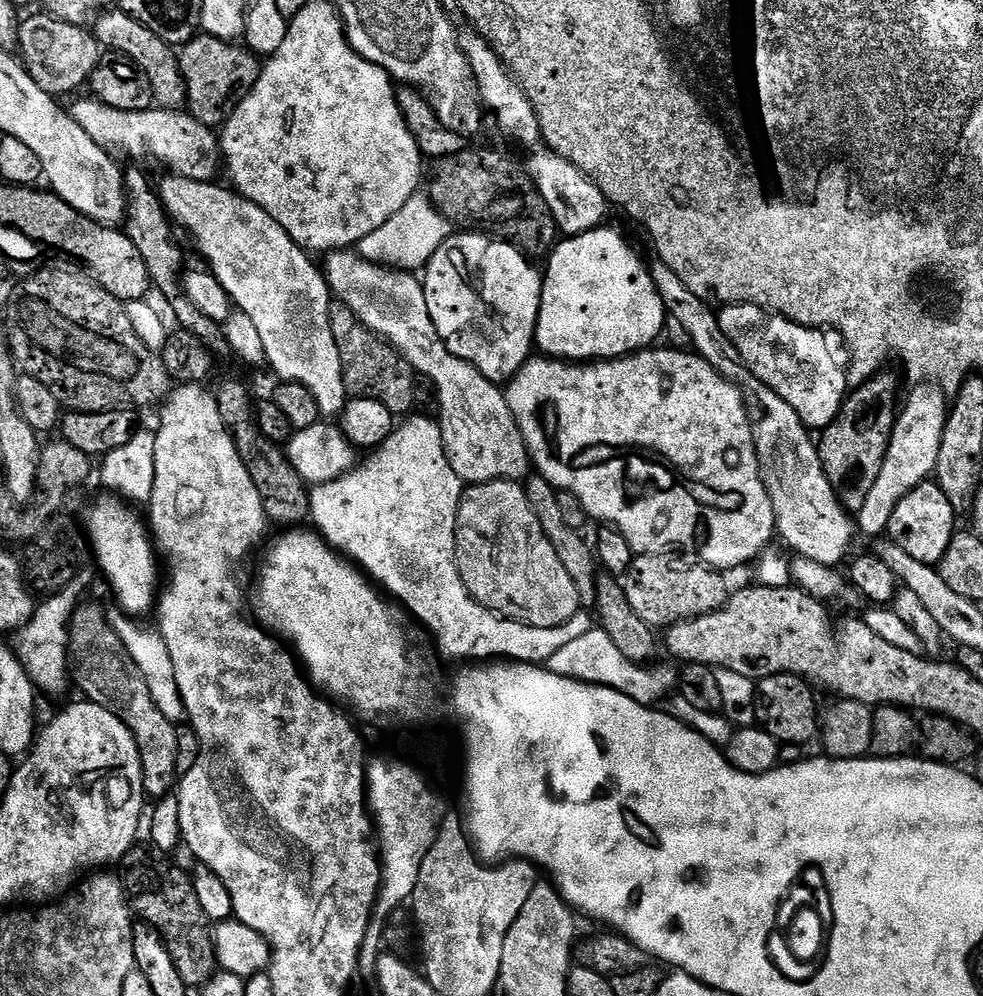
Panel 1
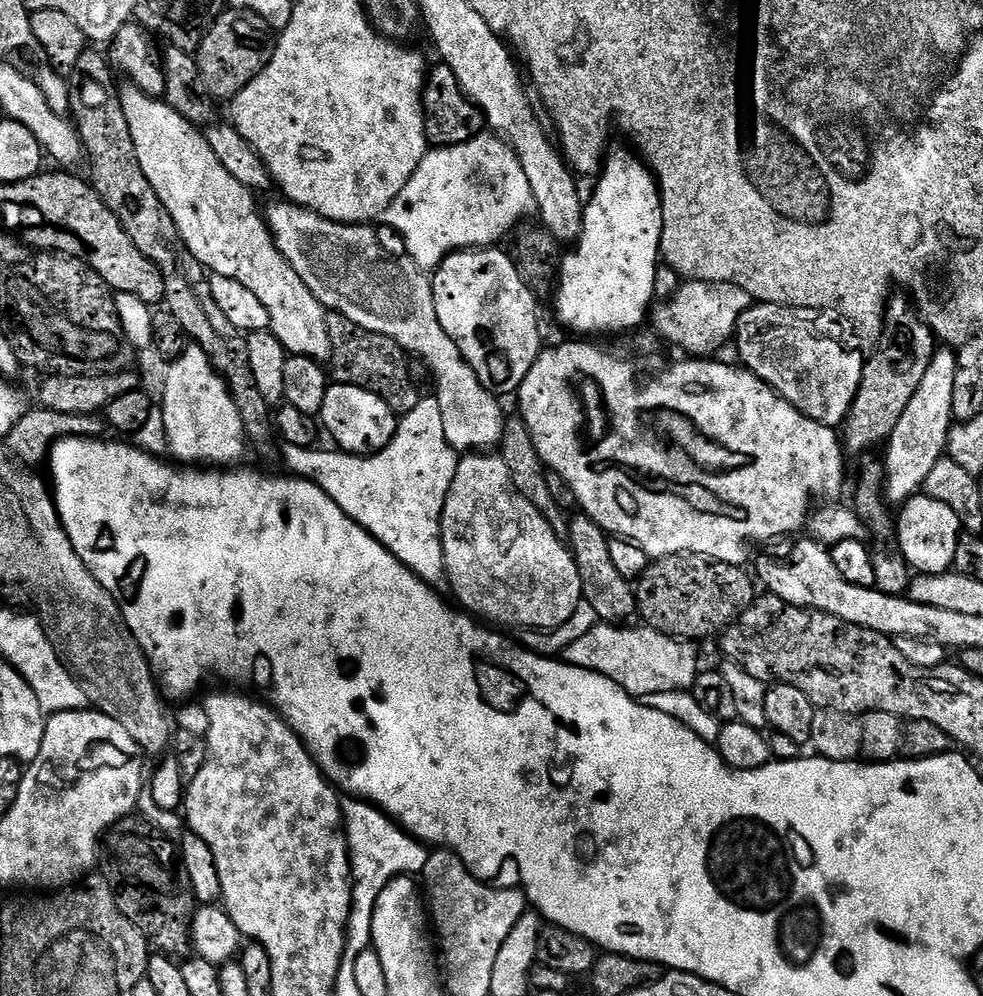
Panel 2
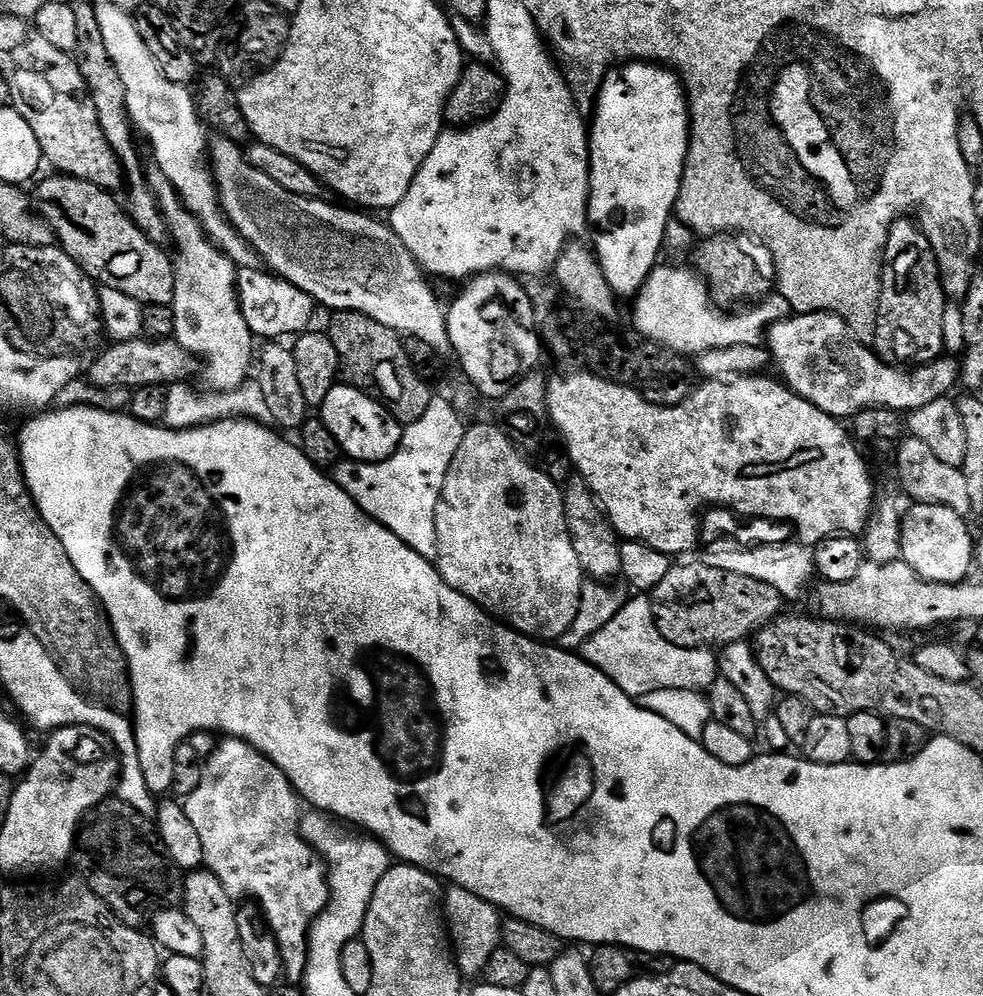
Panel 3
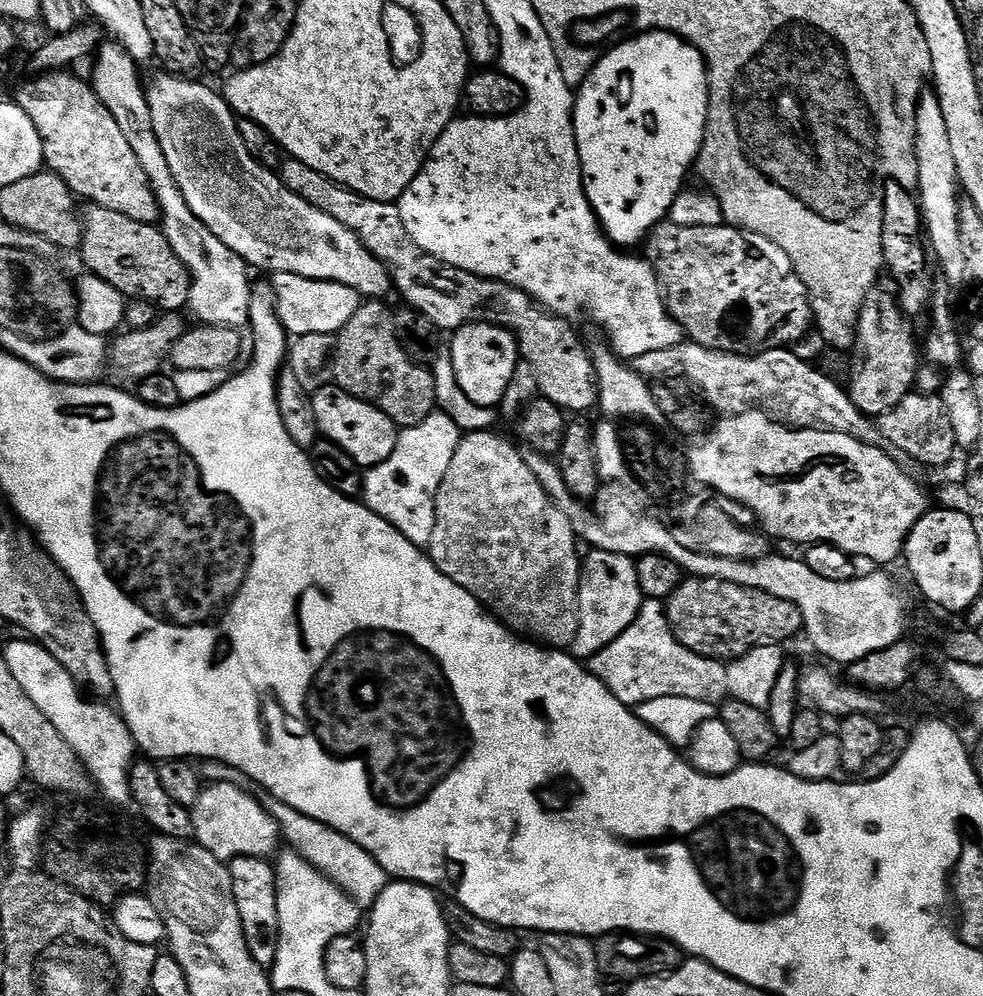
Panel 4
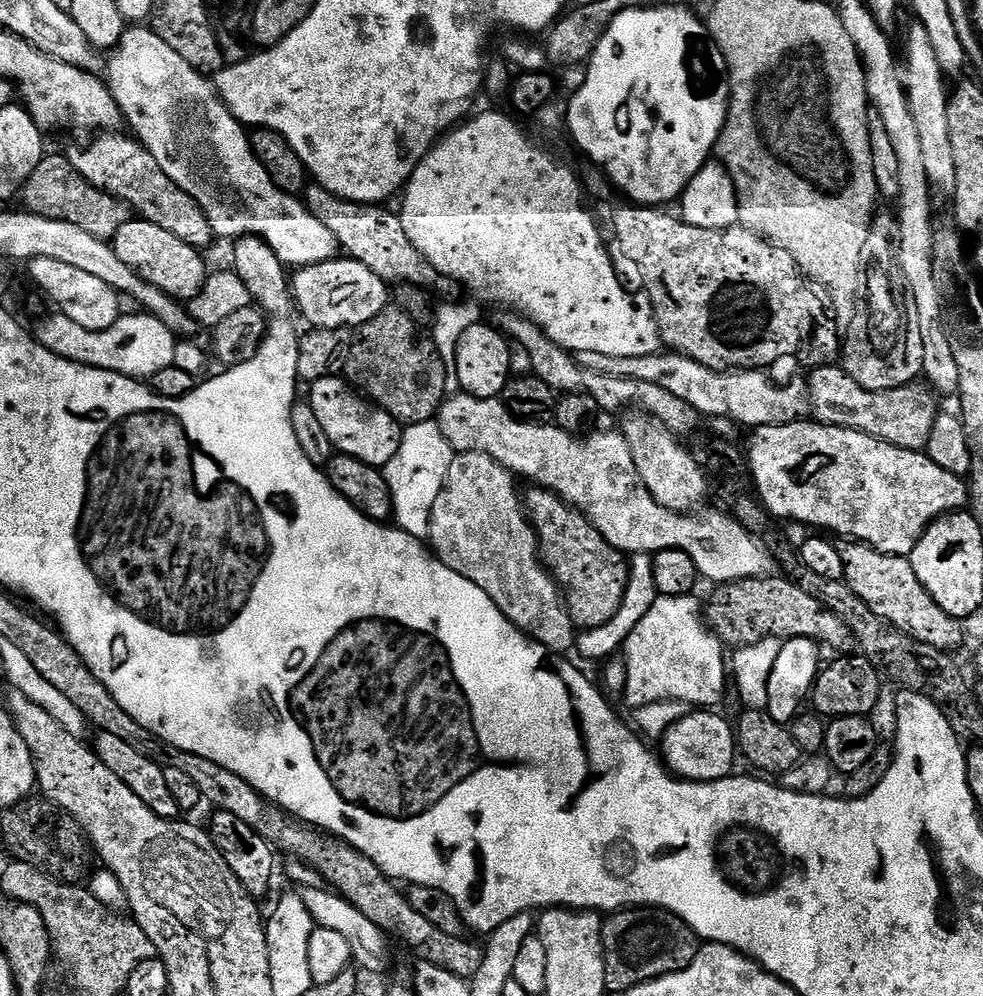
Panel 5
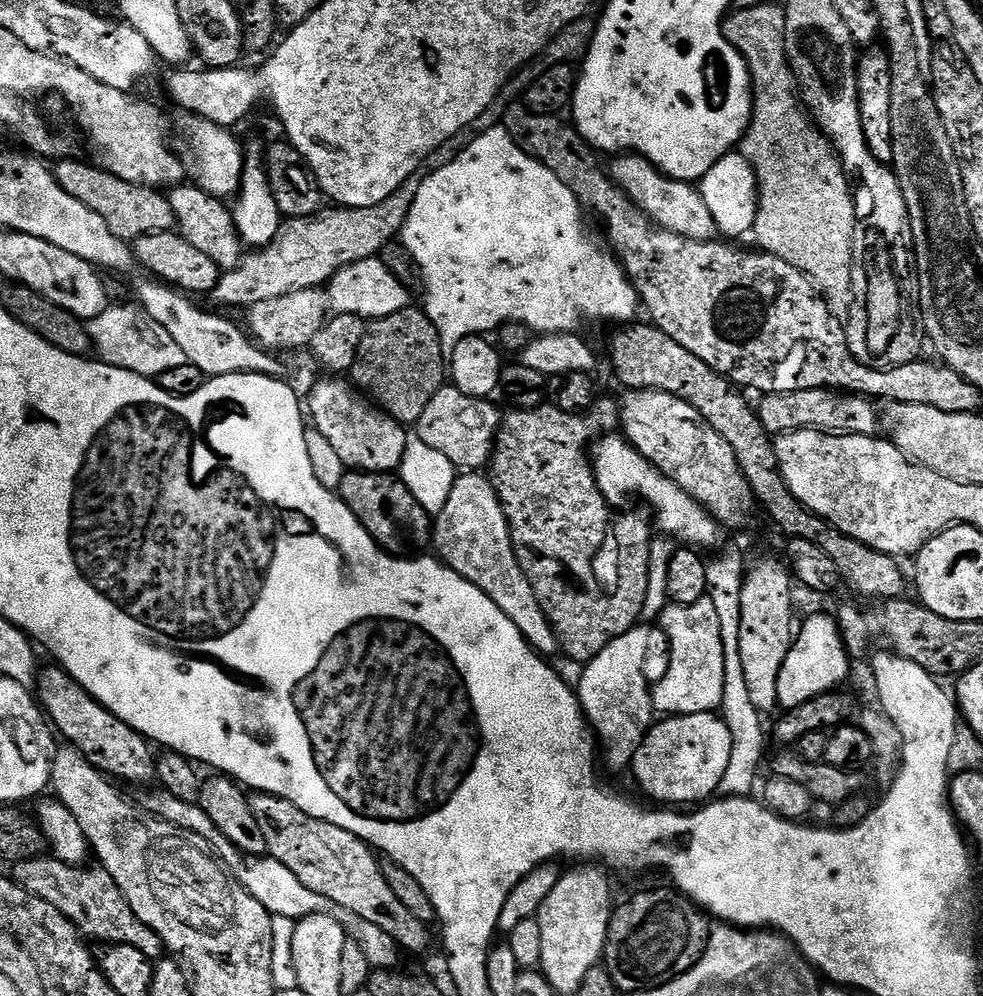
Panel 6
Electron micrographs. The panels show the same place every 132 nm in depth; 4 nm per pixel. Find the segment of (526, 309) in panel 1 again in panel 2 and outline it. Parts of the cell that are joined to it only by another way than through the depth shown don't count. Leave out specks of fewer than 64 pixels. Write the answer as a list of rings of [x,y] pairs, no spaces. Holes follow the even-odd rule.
[[[493,246],[491,248],[469,248],[463,252],[452,252],[434,269],[430,279],[434,294],[434,310],[438,310],[438,322],[442,322],[442,330],[446,330],[446,334],[454,342],[454,346],[458,346],[462,358],[471,366],[474,374],[478,374],[478,382],[482,382],[482,386],[486,386],[486,390],[490,390],[498,398],[505,398],[504,396],[510,395],[511,392],[512,395],[519,393],[526,374],[530,374],[530,366],[534,366],[534,362],[540,356],[542,343],[540,344],[540,316],[536,313],[538,297],[528,289],[526,282],[522,282],[516,269],[515,259],[509,253],[507,256],[506,253],[499,252],[500,250],[499,247]]]

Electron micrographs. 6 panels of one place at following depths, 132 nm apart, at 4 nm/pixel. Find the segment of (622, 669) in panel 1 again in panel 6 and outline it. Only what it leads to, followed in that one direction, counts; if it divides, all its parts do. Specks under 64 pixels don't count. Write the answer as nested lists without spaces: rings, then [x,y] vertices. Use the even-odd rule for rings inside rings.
[[[705,595],[692,605],[669,603],[658,617],[670,642],[670,666],[666,674],[652,685],[652,707],[665,717],[715,713],[723,702],[722,631],[714,602]]]

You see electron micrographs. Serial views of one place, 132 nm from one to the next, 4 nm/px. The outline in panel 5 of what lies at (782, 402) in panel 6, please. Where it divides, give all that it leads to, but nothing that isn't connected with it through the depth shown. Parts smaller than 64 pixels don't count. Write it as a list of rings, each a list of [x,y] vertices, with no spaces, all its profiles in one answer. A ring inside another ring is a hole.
[[[832,362],[813,367],[811,372],[812,377],[806,380],[808,402],[811,415],[819,423],[858,430],[862,434],[906,450],[919,452],[927,449],[938,415],[935,400],[937,397],[927,387],[916,388],[920,386],[911,383],[894,390],[871,392],[858,386],[858,382],[854,382],[854,378],[850,378],[843,367]]]

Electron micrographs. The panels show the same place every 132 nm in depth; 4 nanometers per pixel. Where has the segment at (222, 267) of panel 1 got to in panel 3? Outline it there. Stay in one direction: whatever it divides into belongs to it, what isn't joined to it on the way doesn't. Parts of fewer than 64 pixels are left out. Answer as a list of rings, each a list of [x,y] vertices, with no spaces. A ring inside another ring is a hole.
[[[100,2],[96,4],[96,17],[102,30],[102,39],[106,41],[106,51],[118,70],[118,78],[122,78],[128,119],[132,121],[133,129],[148,139],[156,158],[155,167],[166,174],[181,202],[196,216],[217,248],[240,268],[257,267],[256,251],[236,233],[236,227],[229,224],[224,215],[220,194],[216,191],[216,181],[212,178],[212,169],[206,159],[206,128],[194,96],[188,93],[189,89],[185,85],[175,84],[166,78],[154,54],[150,54],[146,42],[142,42],[142,34],[135,19],[125,9],[110,2]]]

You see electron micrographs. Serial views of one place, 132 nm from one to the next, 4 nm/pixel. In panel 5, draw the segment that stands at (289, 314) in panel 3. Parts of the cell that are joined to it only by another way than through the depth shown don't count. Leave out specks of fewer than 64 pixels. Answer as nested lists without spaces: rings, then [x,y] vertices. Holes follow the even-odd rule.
[[[340,256],[335,260],[327,260],[326,263],[305,265],[295,272],[290,282],[293,301],[299,315],[301,312],[309,327],[357,328],[389,307],[388,282],[349,256]]]

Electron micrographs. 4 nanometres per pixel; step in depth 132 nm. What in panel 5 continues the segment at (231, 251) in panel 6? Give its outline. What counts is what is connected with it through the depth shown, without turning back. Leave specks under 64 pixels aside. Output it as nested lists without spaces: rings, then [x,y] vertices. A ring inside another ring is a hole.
[[[104,130],[99,134],[93,135],[89,139],[92,140],[89,144],[84,144],[81,148],[67,149],[66,155],[74,166],[74,170],[78,170],[78,174],[82,174],[82,178],[86,178],[86,182],[90,182],[98,190],[109,192],[114,198],[126,202],[129,209],[137,217],[154,222],[154,226],[162,226],[162,230],[170,230],[170,234],[174,234],[177,238],[182,238],[182,242],[186,242],[190,246],[208,250],[212,240],[214,241],[214,233],[206,214],[202,214],[198,202],[194,202],[194,198],[190,198],[190,194],[186,194],[186,190],[179,188],[164,173],[162,166],[158,166],[158,162],[154,162],[154,154],[147,152],[139,140],[131,135],[128,135],[128,137],[119,136],[120,134],[116,130]]]

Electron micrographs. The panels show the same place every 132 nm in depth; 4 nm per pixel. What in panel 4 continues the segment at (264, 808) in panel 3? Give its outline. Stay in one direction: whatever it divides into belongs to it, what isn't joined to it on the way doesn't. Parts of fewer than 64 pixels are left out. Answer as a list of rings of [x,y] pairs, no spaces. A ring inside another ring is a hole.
[[[209,783],[192,808],[195,843],[210,850],[214,858],[225,862],[234,861],[239,856],[271,857],[281,847],[281,830],[274,817],[252,794],[249,789],[240,789],[238,786]]]

